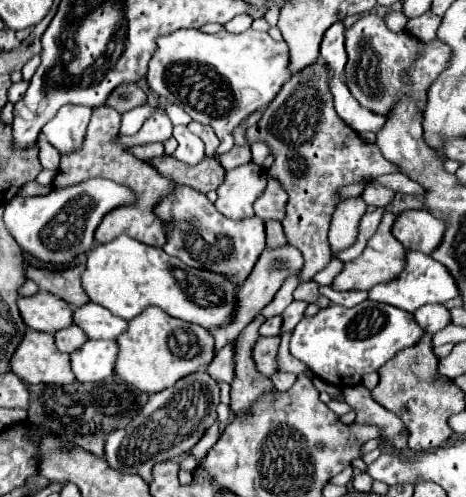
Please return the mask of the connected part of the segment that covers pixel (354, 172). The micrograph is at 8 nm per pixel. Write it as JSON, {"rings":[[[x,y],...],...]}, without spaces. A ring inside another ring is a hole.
{"rings":[[[323,61],[311,65],[311,69],[303,69],[303,73],[297,73],[281,87],[259,123],[245,131],[249,143],[259,139],[267,143],[275,153],[271,175],[277,177],[289,193],[285,207],[287,213],[281,223],[287,241],[297,247],[305,259],[301,283],[309,281],[333,257],[327,241],[327,231],[335,205],[339,203],[335,191],[351,181],[365,183],[373,177],[397,171],[395,165],[385,161],[377,145],[365,145],[359,135],[337,115],[331,93],[327,89],[327,81],[329,73],[323,69]]]}

